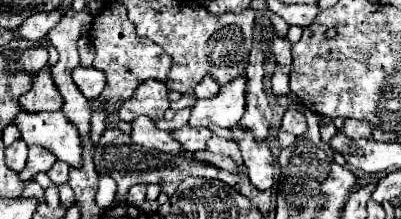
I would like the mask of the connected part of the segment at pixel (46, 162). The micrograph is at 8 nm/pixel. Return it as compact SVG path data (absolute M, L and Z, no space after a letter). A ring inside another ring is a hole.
M30 146L28 148L28 162L26 162L24 170L18 176L20 176L22 182L32 180L34 174L48 172L54 162L56 162L56 156L54 154L48 154L48 150L44 150L42 146Z

